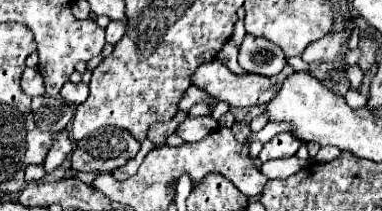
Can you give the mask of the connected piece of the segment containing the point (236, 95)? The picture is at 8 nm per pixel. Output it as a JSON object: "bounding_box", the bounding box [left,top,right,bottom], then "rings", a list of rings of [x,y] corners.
{"bounding_box":[193,59,295,107],"rings":[[[213,59],[211,63],[203,63],[203,65],[195,71],[195,75],[193,75],[193,85],[205,89],[209,95],[213,95],[213,97],[219,99],[219,101],[227,101],[229,105],[235,105],[235,107],[253,107],[253,105],[267,103],[267,101],[275,95],[275,91],[281,89],[281,83],[283,83],[289,75],[293,75],[293,73],[295,73],[293,67],[291,67],[291,65],[285,65],[285,69],[283,69],[279,75],[271,77],[273,83],[267,87],[267,77],[253,75],[253,73],[235,75],[235,73],[229,71],[229,67],[225,67],[219,59]]]}

